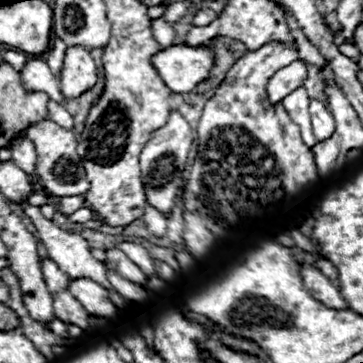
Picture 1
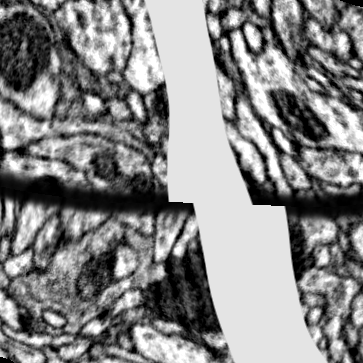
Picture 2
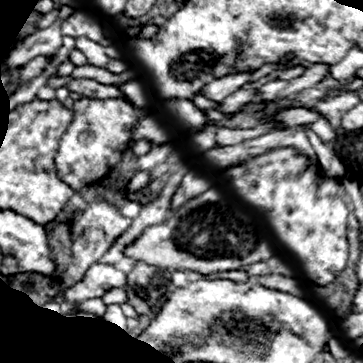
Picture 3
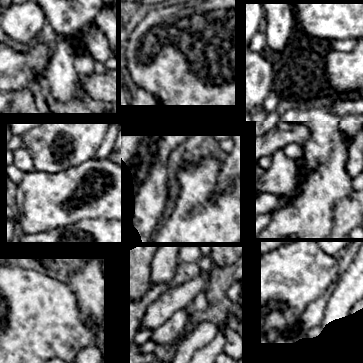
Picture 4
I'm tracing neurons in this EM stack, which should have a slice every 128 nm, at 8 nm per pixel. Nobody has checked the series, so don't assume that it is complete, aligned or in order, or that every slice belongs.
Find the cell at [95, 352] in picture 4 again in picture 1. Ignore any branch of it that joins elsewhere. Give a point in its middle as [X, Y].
[282, 83]

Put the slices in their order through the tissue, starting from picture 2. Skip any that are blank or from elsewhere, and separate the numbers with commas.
2, 3, 4, 1

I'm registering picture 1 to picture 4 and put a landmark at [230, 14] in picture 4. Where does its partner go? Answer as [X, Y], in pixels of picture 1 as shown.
[208, 163]

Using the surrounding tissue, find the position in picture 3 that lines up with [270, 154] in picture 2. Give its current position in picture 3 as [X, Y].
[200, 118]

